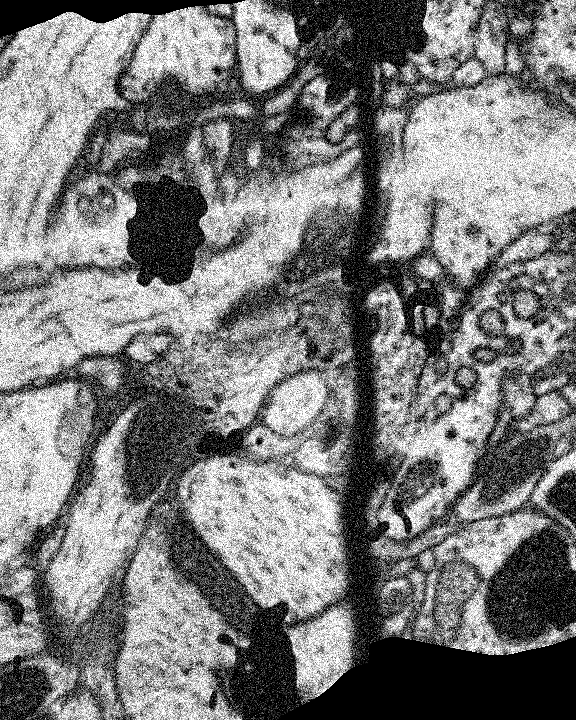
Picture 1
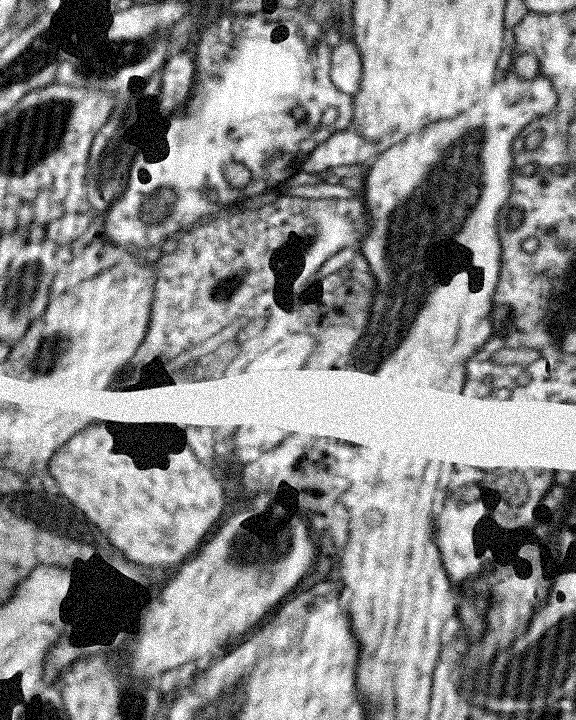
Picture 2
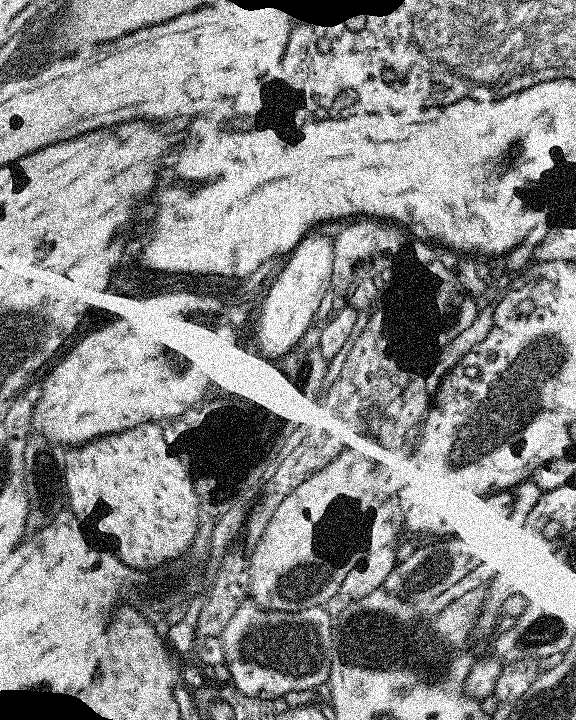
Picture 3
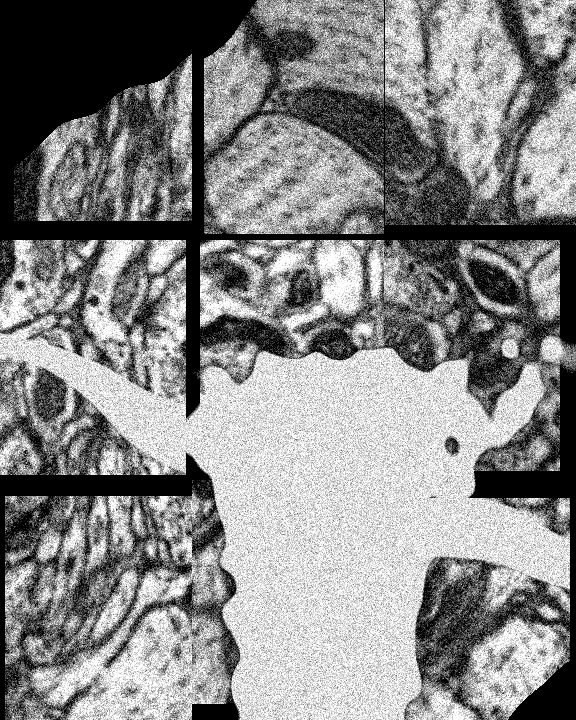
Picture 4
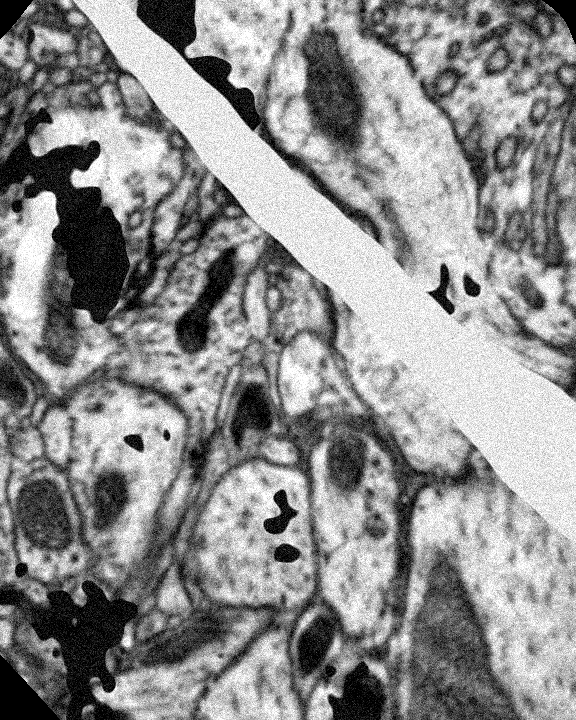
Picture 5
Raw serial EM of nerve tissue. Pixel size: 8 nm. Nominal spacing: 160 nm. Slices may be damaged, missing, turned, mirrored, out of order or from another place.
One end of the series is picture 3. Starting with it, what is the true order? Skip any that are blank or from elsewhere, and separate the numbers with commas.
3, 5, 2, 1, 4

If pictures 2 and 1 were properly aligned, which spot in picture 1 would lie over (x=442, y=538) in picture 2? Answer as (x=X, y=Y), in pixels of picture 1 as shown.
(x=119, y=254)

